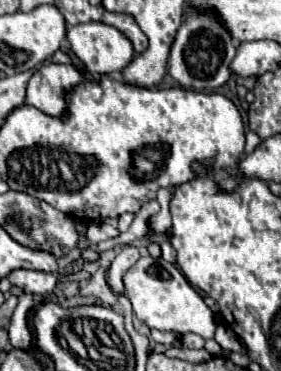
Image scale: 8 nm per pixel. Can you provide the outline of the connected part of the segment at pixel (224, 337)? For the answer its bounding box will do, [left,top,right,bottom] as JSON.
[214,325,246,353]

